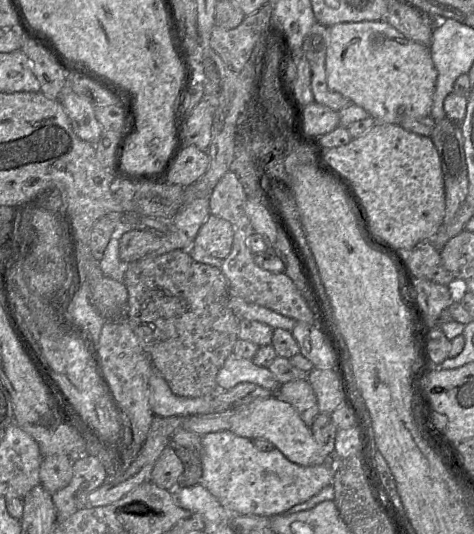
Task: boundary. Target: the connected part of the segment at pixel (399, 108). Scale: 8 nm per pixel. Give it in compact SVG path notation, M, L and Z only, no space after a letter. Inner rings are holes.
M385 20L338 23L327 27L326 79L330 90L365 109L377 123L399 125L404 119L430 116L438 72L428 46L405 37Z

